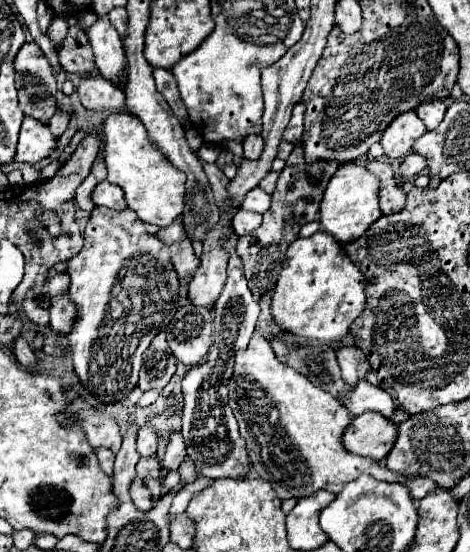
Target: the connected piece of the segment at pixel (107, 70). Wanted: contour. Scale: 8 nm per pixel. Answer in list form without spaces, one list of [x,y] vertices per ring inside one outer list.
[[[106,16],[98,18],[96,24],[88,30],[88,38],[94,48],[100,74],[114,86],[122,86],[126,74],[126,52],[116,28],[108,22]]]

